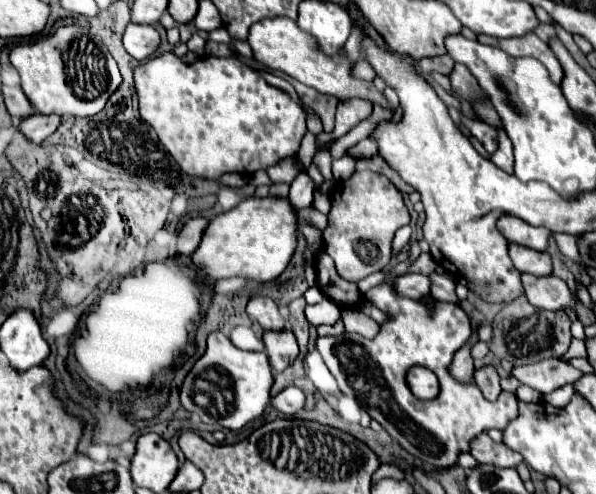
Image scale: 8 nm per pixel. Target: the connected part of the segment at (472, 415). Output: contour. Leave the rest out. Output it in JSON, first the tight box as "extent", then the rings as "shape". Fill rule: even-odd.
{"extent":[317,278,517,468],"shape":[[[387,278],[365,294],[374,306],[393,314],[373,340],[357,334],[343,334],[341,338],[325,336],[317,338],[317,350],[341,392],[355,398],[411,456],[435,468],[453,466],[457,454],[469,450],[469,440],[489,428],[505,428],[517,416],[517,396],[503,392],[497,402],[487,402],[477,384],[463,386],[449,376],[447,368],[453,354],[472,334],[467,314],[449,302],[437,302],[435,312],[429,314],[417,300],[395,296],[391,282],[393,278]],[[409,366],[413,368],[409,370]]]}

